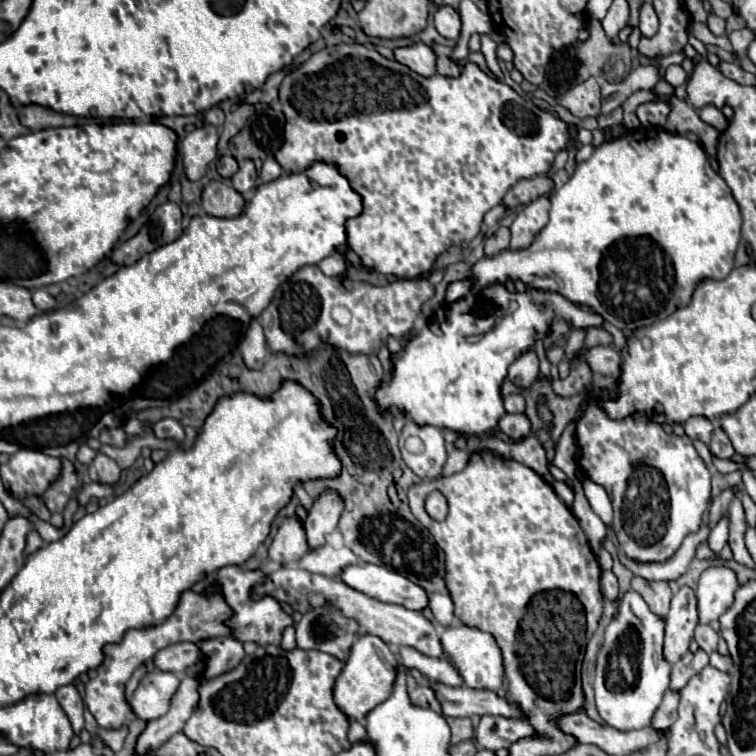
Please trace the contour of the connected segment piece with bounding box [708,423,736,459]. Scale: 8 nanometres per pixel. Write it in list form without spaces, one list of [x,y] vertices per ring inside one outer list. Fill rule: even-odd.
[[[718,423],[714,427],[714,431],[712,431],[712,441],[710,441],[708,449],[710,449],[710,453],[714,457],[720,457],[720,459],[732,459],[732,455],[736,453],[734,447],[732,447],[730,437],[724,433],[724,429]]]

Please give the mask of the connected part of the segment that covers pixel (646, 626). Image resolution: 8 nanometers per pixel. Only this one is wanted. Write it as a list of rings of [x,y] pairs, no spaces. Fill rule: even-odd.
[[[626,591],[618,607],[616,623],[610,623],[606,627],[604,645],[598,653],[598,663],[596,663],[596,681],[594,681],[596,707],[600,717],[606,721],[606,725],[624,733],[650,727],[650,719],[670,685],[670,663],[662,659],[662,639],[664,639],[662,631],[664,631],[664,621],[658,619],[648,609],[646,601],[636,591]]]

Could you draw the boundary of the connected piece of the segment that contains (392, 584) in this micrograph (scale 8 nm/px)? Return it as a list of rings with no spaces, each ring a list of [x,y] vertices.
[[[348,565],[342,569],[340,579],[352,589],[358,589],[384,603],[396,603],[414,611],[422,611],[428,605],[428,597],[422,587],[380,565]]]

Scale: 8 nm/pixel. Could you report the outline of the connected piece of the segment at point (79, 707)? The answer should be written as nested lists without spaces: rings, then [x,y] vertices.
[[[64,685],[60,687],[56,693],[56,699],[58,703],[62,705],[62,709],[66,711],[70,723],[72,723],[72,729],[74,729],[75,735],[80,735],[80,731],[84,729],[84,717],[82,717],[82,711],[84,711],[84,701],[78,693],[78,689],[74,685]]]

